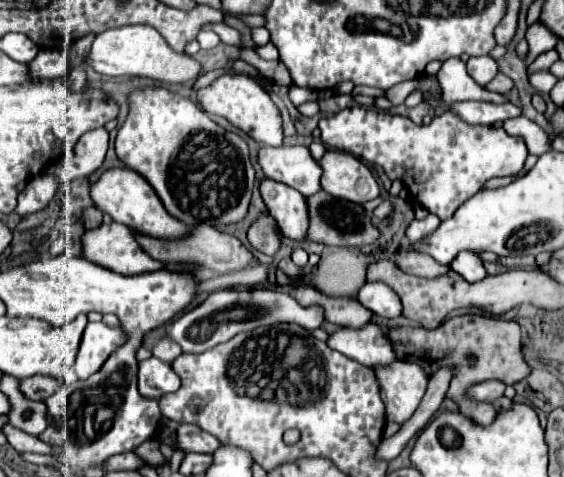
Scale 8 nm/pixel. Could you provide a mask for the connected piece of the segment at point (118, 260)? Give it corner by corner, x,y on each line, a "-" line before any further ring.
117,222
103,224
95,230
85,232
83,234
83,252
85,252
85,258
89,262
95,262
103,268
109,268
109,270
125,274
125,276
153,272
153,270
159,270
165,266
165,264
153,260
149,254
145,254
145,250
139,246
139,242
133,236
133,230
129,230
125,224
117,224

